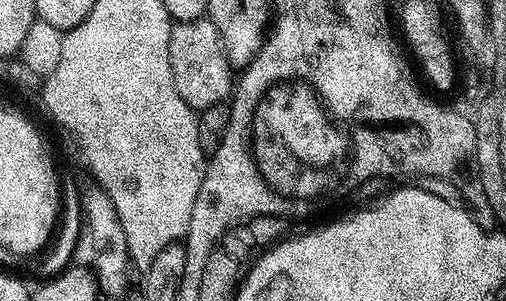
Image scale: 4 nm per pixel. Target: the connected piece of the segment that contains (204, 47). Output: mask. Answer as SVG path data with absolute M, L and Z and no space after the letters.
M207 16L173 25L170 32L170 72L174 76L178 96L182 96L194 111L205 110L229 97L234 86L234 74L224 54L219 32Z

